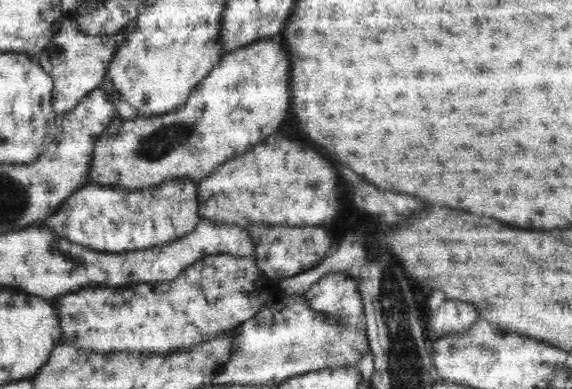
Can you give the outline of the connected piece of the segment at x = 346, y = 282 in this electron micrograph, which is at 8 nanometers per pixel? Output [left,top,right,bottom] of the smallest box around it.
[302,273,364,327]

